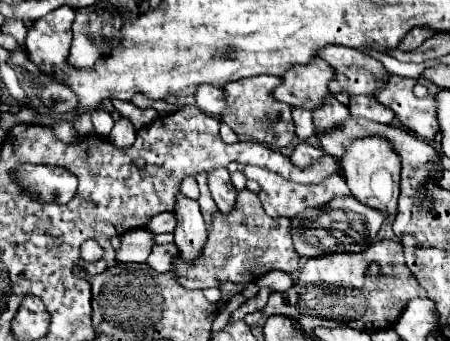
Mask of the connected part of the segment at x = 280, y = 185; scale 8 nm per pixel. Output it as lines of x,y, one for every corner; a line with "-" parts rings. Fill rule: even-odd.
247,165
243,169
243,173
245,173
247,179
255,179
261,185
259,199
261,199
267,215
271,215
271,217
291,217
293,219
299,213
303,213
305,209
309,209
309,207
325,207
335,197
349,197
351,195
351,191
349,191
343,175
333,175
333,177
329,177
321,185
301,185
301,183
295,183
291,179
285,179
279,173
273,173
269,169
265,169
265,167

